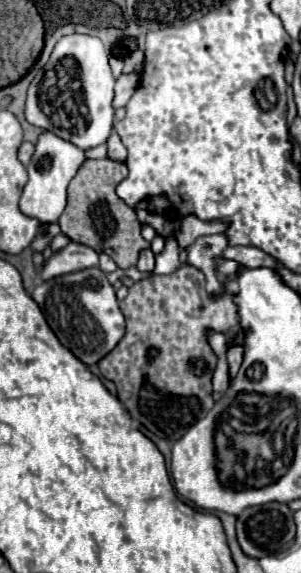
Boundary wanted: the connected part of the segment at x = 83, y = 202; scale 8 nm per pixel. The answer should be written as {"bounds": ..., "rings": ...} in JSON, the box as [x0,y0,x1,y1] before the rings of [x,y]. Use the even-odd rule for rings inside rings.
{"bounds":[59,159,149,269],"rings":[[[87,159],[73,177],[73,181],[69,183],[67,207],[59,217],[59,227],[71,241],[87,245],[97,253],[101,251],[109,253],[121,269],[129,269],[131,265],[135,265],[139,251],[149,247],[149,243],[141,237],[141,223],[137,221],[135,211],[115,195],[115,187],[125,177],[127,177],[125,163],[111,159],[101,161]]]}

